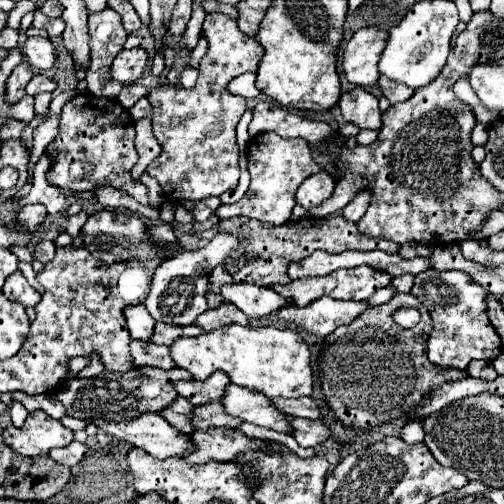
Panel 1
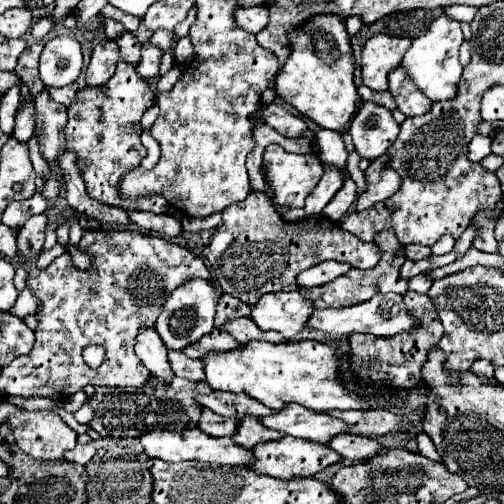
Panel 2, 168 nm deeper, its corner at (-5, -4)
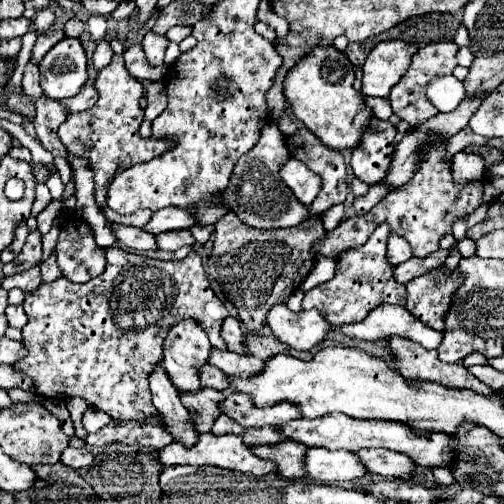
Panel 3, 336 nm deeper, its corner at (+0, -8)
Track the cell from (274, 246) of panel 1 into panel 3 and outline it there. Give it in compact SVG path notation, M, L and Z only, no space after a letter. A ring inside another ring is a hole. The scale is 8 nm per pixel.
M227 212L215 222L215 242L207 262L207 276L217 282L225 300L235 306L235 318L251 332L259 332L267 324L267 312L275 304L285 304L309 276L311 260L315 260L311 246L323 236L321 216L309 216L301 224L285 230L257 230L239 222L233 212Z

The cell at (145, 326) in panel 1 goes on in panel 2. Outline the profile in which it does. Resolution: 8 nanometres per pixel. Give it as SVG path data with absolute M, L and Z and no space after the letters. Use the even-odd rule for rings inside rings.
M140 328L136 336L136 356L142 360L142 364L150 370L152 376L162 378L164 382L170 382L174 378L174 372L166 360L168 348L160 344L160 336L156 336L154 328Z

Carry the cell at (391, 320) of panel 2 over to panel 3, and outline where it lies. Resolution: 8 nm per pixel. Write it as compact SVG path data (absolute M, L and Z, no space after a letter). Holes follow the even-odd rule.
M389 304L377 306L363 322L341 326L335 330L361 340L387 340L389 336L403 336L427 350L435 350L439 346L439 340L443 340L443 332L425 326L423 322L413 318L407 308Z

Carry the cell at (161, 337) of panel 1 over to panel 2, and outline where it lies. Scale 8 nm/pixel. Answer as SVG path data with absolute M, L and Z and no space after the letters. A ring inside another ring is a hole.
M214 328L208 336L202 336L196 344L190 344L188 348L184 348L186 356L190 358L202 358L208 352L218 352L218 350L232 350L238 348L240 342L236 342L228 332Z

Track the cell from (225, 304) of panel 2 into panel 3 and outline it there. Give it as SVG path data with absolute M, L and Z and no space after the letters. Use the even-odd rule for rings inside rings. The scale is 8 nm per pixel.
M229 316L223 322L223 330L221 332L223 332L223 340L227 342L227 350L237 352L237 354L249 354L247 346L243 346L243 330L241 330L239 320Z

